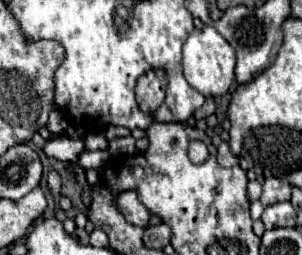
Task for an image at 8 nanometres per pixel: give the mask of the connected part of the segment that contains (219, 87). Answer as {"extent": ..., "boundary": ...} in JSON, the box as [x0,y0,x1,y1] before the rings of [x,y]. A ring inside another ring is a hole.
{"extent":[184,26,236,96],"boundary":[[[204,26],[200,30],[194,30],[188,40],[184,42],[184,76],[192,88],[196,88],[200,94],[208,96],[224,96],[228,94],[232,82],[234,82],[234,66],[236,66],[236,54],[232,46],[220,36],[214,26]]]}

